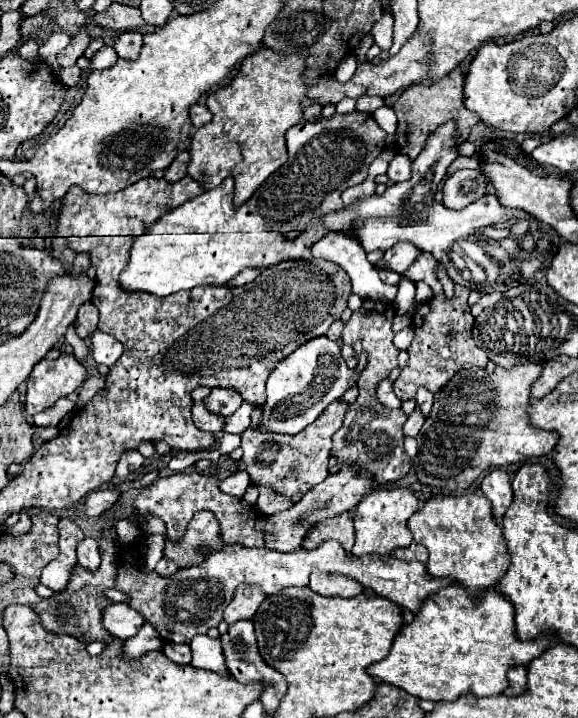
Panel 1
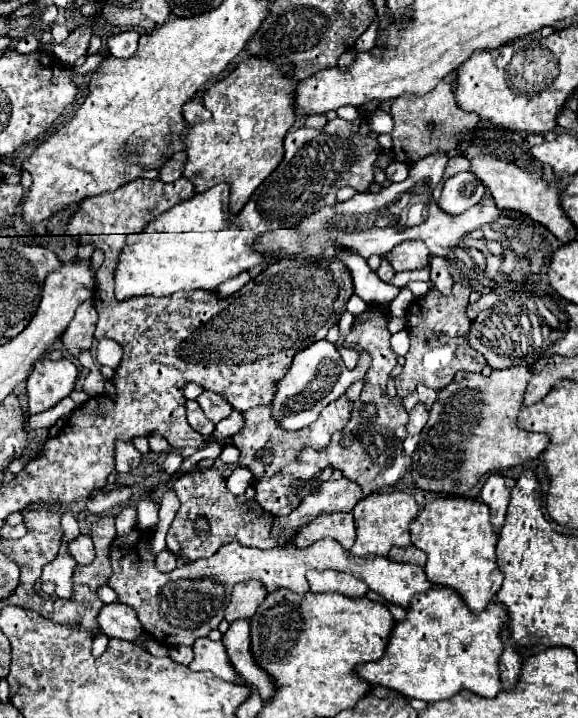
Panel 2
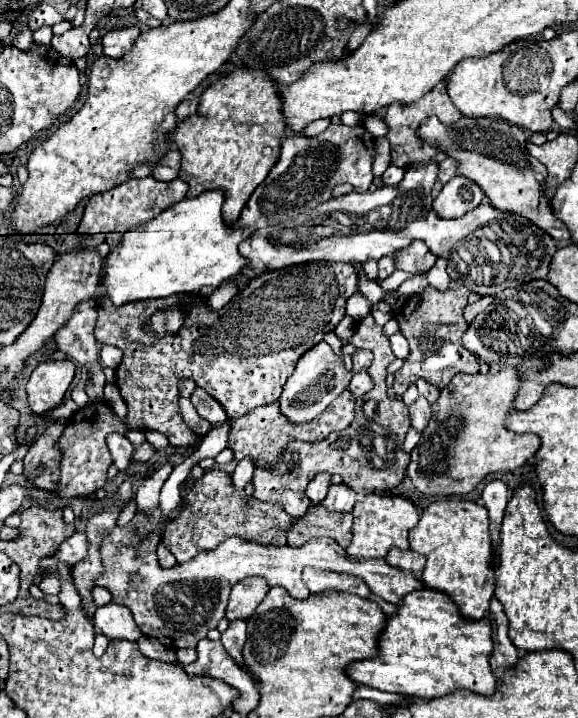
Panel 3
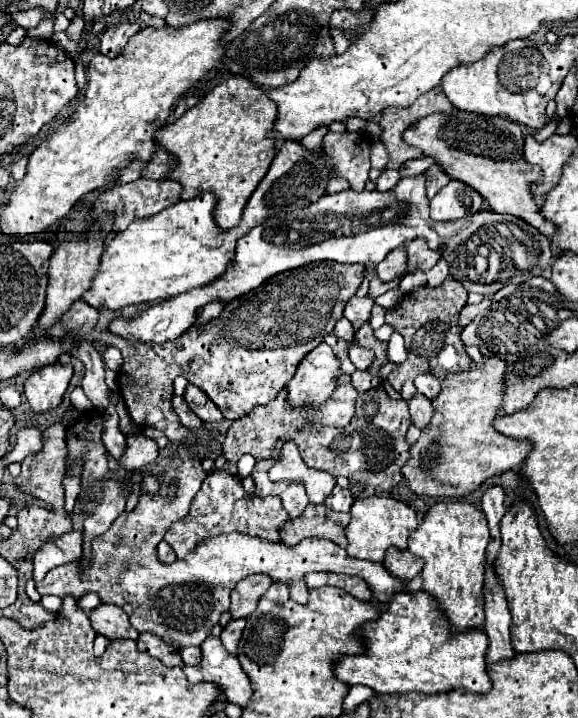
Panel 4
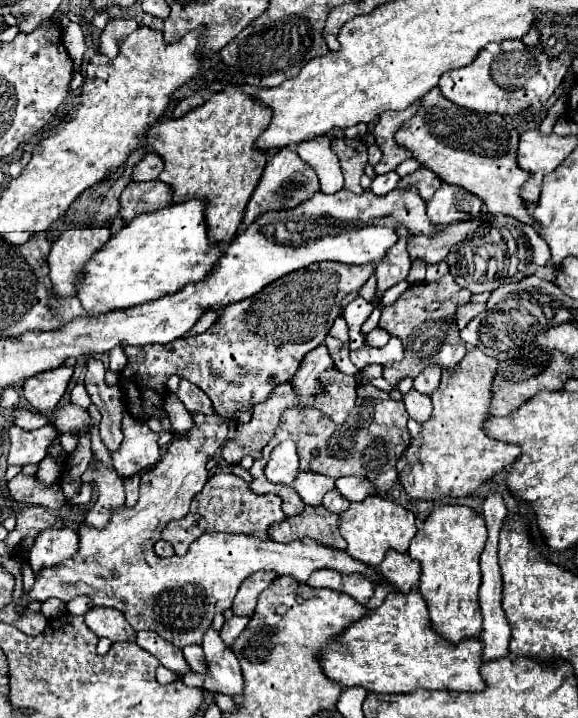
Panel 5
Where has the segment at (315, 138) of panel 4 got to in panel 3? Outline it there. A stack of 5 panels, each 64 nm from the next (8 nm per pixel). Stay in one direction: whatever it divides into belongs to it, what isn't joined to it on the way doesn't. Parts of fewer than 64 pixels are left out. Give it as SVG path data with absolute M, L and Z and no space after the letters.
M319 119L310 123L303 131L303 134L308 137L317 136L324 132L330 124L330 119Z

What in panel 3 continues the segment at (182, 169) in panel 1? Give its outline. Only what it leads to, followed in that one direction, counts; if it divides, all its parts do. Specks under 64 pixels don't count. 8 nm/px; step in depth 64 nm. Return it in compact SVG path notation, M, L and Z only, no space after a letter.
M172 150L168 152L168 156L164 156L164 160L160 160L160 164L156 164L152 176L162 182L176 180L180 172L180 162L182 162L182 154L178 150Z

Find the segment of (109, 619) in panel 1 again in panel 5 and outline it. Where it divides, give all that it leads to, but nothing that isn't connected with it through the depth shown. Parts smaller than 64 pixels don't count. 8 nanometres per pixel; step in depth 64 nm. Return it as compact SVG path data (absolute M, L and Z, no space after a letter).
M94 606L90 612L86 612L84 620L96 636L110 638L112 642L134 642L136 640L134 628L126 622L124 614L116 608Z

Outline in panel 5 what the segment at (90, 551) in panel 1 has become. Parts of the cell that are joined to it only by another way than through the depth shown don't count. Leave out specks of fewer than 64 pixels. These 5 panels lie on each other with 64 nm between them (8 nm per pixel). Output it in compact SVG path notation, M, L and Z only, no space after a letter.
M72 528L62 530L46 530L36 538L36 544L30 550L30 566L34 576L44 568L52 568L78 552L78 532Z

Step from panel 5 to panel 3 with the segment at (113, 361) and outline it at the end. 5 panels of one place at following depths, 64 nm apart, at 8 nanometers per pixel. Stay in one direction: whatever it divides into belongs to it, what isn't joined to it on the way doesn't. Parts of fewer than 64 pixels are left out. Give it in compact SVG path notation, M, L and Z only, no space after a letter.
M104 344L102 350L100 350L100 362L102 366L108 366L108 368L118 368L118 364L122 362L122 350L118 346L110 346L110 344Z

